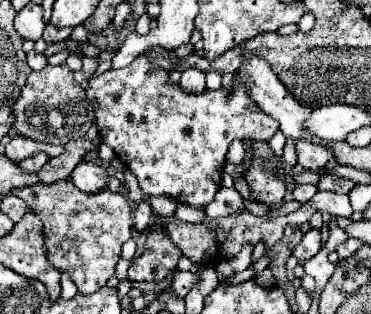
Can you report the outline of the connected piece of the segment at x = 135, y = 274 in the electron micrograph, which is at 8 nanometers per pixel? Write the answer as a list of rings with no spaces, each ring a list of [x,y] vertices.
[[[161,219],[151,225],[151,231],[147,235],[145,251],[133,261],[129,267],[129,279],[131,281],[163,281],[175,267],[183,253],[169,241],[169,237],[163,231]]]

